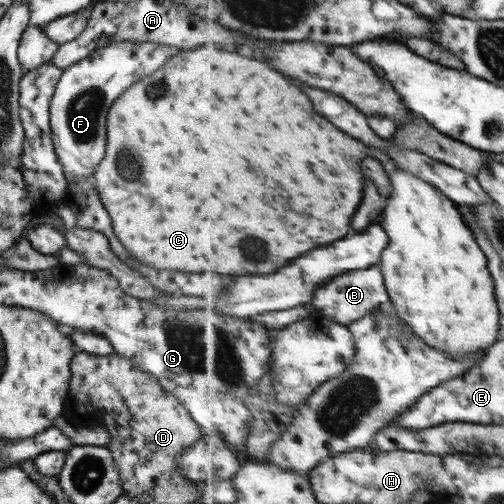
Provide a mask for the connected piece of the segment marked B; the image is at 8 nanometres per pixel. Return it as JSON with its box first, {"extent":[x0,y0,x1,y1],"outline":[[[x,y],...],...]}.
{"extent":[312,266,391,325],"outline":[[[376,266],[362,271],[350,271],[348,274],[330,280],[328,284],[323,284],[312,307],[315,311],[324,313],[324,316],[328,318],[351,325],[357,320],[364,319],[369,312],[391,305],[391,303],[385,273],[381,266]]]}

